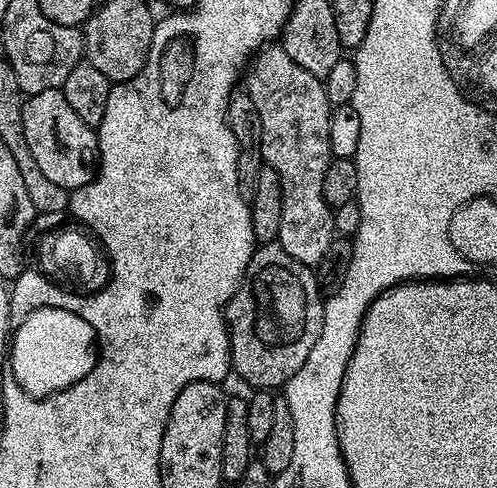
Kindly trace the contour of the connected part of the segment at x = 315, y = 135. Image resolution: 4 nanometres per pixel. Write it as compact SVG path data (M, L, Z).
M282 48L264 49L258 55L254 66L255 71L252 72L251 79L245 86L245 93L252 100L257 126L259 122L258 157L265 162L267 158L268 164L272 166L268 167L277 175L279 183L281 224L277 241L285 252L289 252L289 256L293 256L293 260L315 268L329 250L335 234L332 222L333 210L328 205L324 194L326 169L329 168L332 160L329 148L329 120L333 105L326 95L324 79L313 76L313 72L305 72L305 68L301 68L301 64L294 62Z

